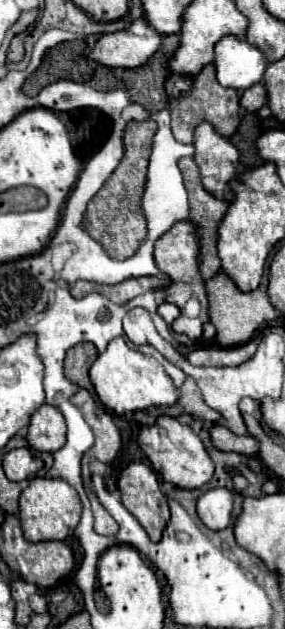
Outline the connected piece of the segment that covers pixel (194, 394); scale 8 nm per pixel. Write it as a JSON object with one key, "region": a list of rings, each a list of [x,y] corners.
{"region":[[[186,377],[184,385],[180,387],[180,397],[178,397],[178,403],[170,409],[152,409],[148,413],[148,423],[154,423],[158,415],[170,415],[170,417],[180,417],[180,415],[192,415],[192,417],[198,417],[202,421],[208,421],[208,423],[218,423],[220,421],[220,413],[214,411],[212,407],[208,407],[200,395],[200,389],[196,385],[196,381],[192,377]]]}

